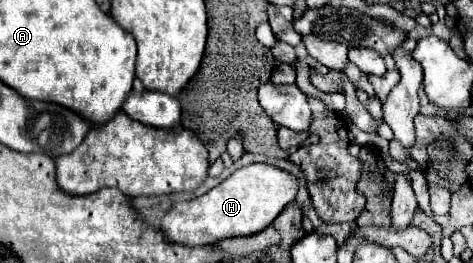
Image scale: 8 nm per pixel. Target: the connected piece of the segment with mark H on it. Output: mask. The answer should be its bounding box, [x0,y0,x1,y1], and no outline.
[162,164,298,246]

